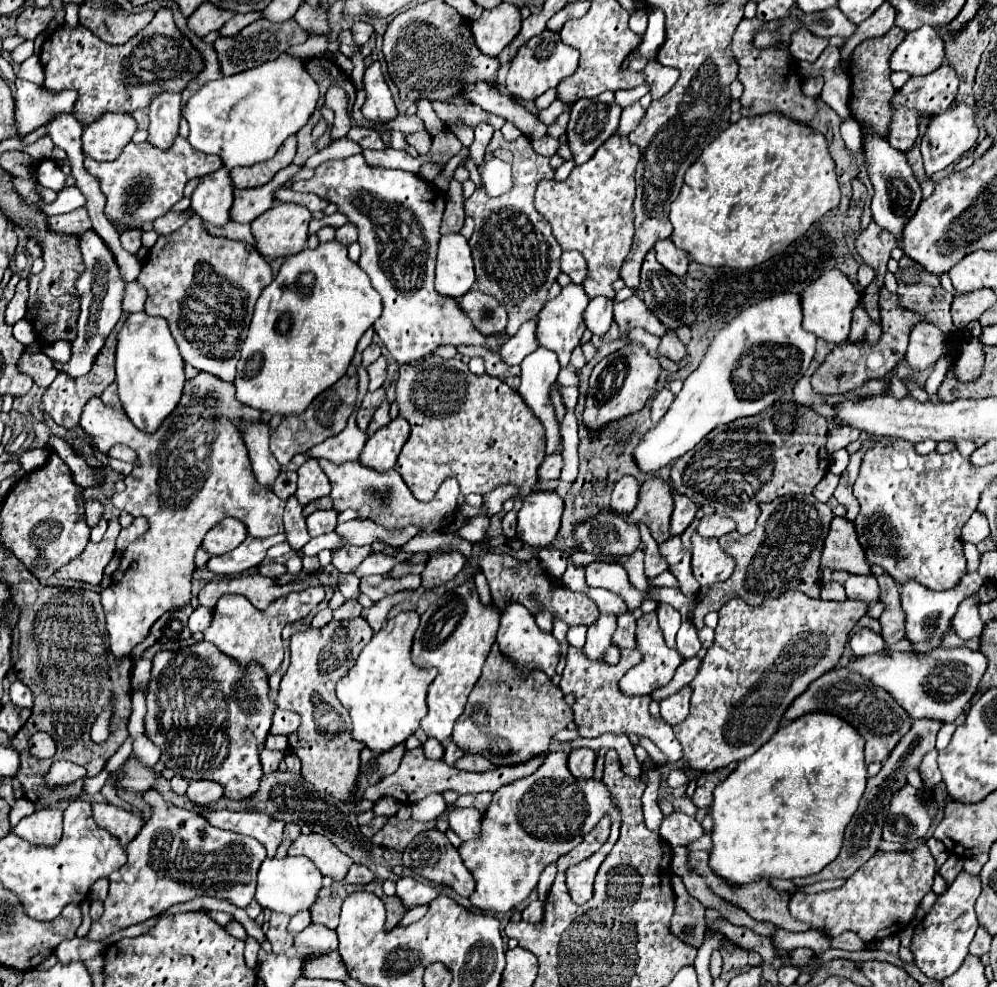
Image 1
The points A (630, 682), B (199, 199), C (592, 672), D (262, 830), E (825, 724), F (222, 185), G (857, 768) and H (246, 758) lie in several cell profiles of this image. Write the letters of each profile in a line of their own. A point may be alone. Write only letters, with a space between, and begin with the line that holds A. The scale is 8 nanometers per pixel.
A
B F
C
D
E G
H

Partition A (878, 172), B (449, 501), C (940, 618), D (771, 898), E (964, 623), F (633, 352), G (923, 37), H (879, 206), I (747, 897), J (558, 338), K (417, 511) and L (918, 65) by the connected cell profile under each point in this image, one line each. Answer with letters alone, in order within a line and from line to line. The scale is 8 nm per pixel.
A H
B K
C
D I
E
F
G L
J

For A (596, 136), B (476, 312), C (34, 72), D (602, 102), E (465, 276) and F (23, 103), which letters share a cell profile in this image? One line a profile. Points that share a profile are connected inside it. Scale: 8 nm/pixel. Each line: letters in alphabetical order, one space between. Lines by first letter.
A D
B
C
E
F

